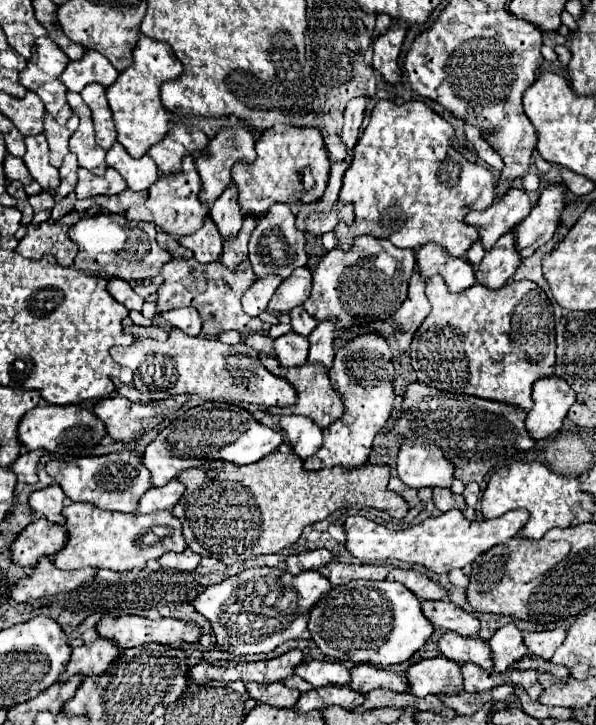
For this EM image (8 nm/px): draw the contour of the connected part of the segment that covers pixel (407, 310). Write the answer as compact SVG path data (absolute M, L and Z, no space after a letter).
M415 270L413 276L411 276L411 282L409 282L409 294L393 316L399 330L401 330L401 334L397 336L401 354L409 350L409 344L411 344L411 338L413 338L415 330L429 316L431 304L425 296L425 284L427 284L427 280Z

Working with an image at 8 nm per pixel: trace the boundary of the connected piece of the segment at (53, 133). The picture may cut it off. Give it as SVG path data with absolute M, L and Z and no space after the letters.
M49 114L45 116L45 132L43 132L43 134L45 134L47 142L49 142L49 150L51 150L51 164L53 164L55 168L59 168L59 166L61 166L61 162L63 162L65 154L69 152L67 140L69 140L69 136L73 134L75 124L77 124L77 116L73 116L73 118L69 120L69 128L65 128L65 126L57 124L53 116L49 116Z

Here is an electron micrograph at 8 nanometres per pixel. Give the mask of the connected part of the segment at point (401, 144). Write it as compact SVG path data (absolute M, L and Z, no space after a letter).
M377 100L375 102L375 108L371 110L371 116L369 116L369 126L363 130L357 146L353 148L353 162L351 166L347 168L345 176L343 176L343 188L339 192L339 206L341 204L347 204L347 202L353 202L355 204L355 220L351 226L339 222L337 228L335 228L335 236L339 238L339 246L343 250L351 248L351 240L355 236L363 236L363 234L371 234L375 238L387 238L391 240L395 246L399 248L415 248L415 246L423 246L427 242L437 242L441 246L445 246L449 250L451 256L465 256L469 246L479 238L479 232L475 232L475 228L471 228L467 222L465 222L465 214L471 210L471 208L487 208L493 198L495 198L495 184L493 184L493 172L483 166L483 164L477 164L477 162L469 162L455 146L455 130L451 128L449 122L445 122L439 114L435 114L431 108L427 108L423 102L419 100L409 100L409 102L403 102L401 106L397 106L395 102L391 100Z

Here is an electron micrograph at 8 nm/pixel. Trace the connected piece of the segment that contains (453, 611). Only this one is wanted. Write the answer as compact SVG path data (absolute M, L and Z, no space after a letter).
M429 600L423 602L423 614L431 620L433 626L443 630L459 632L461 636L477 636L481 622L475 614L461 610L457 604L449 600Z

